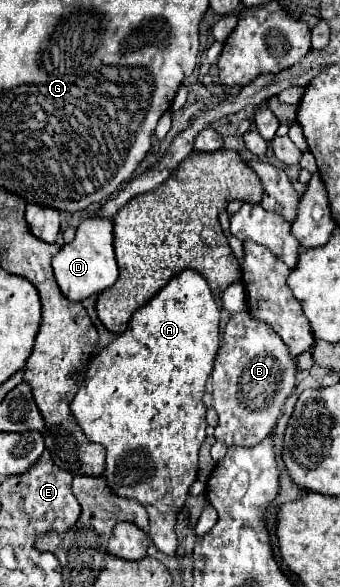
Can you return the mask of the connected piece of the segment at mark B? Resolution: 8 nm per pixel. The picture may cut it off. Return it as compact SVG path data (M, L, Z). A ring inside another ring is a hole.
M248 313L232 315L212 371L212 399L218 413L216 441L222 441L226 447L254 447L262 443L274 431L286 397L296 389L296 375L298 367L290 351L270 325L256 321Z

